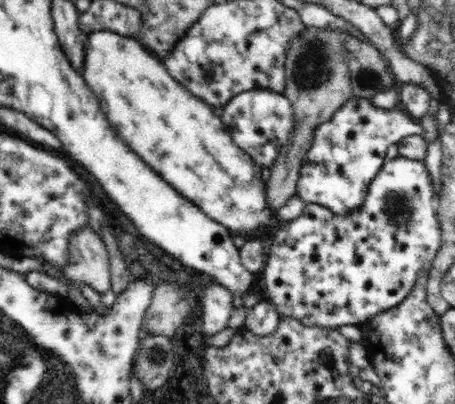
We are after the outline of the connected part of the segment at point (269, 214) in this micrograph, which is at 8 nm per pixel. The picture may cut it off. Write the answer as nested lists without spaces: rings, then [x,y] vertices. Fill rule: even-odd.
[[[96,30],[87,35],[85,49],[80,75],[96,95],[111,128],[127,143],[127,147],[135,151],[182,197],[228,228],[233,237],[240,235],[248,240],[258,237],[267,242],[284,221],[266,204],[268,185],[262,180],[260,168],[248,153],[234,143],[222,121],[214,115],[212,106],[173,79],[163,61],[142,46],[136,37],[123,36],[110,30]]]

